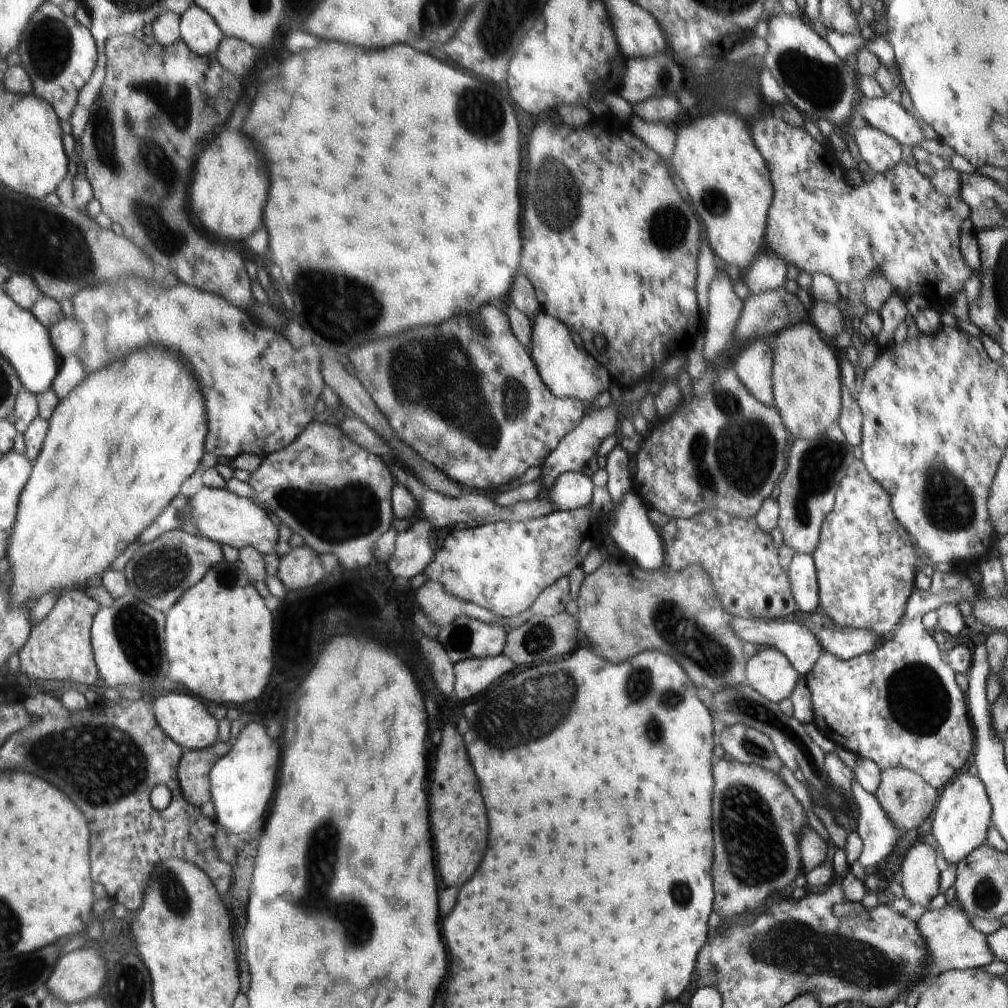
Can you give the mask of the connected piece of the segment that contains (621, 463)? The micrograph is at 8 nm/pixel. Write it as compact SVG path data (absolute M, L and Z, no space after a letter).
M620 445L612 447L610 452L606 453L606 472L608 472L609 483L607 489L611 494L614 503L620 503L625 491L630 490L632 477L628 462L630 454Z

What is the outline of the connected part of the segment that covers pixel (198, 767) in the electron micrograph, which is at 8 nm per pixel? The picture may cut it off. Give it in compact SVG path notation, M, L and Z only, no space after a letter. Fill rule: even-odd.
M220 743L207 749L186 749L178 775L184 798L189 803L201 807L211 800L210 772L228 750L231 750L228 744Z

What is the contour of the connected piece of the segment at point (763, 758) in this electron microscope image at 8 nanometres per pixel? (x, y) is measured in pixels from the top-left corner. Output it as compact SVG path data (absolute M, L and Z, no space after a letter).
M736 723L731 727L725 727L718 744L734 761L761 766L776 774L779 774L783 766L782 759L768 735L749 726Z

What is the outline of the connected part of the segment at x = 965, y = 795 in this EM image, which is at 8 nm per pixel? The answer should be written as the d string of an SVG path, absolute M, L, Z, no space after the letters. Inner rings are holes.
M966 769L958 772L954 779L940 791L932 814L932 834L936 839L938 853L942 854L946 864L957 865L973 850L987 842L992 827L991 802L982 781L972 776Z

